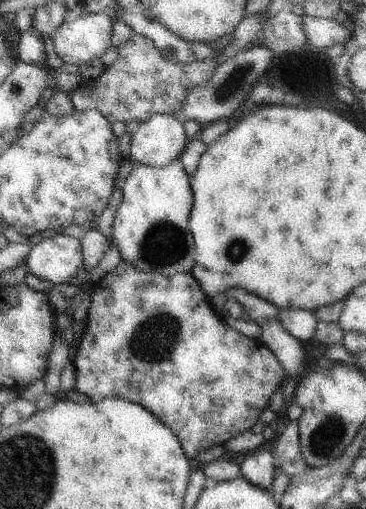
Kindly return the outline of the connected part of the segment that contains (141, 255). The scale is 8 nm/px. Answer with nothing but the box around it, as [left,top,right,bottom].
[112,159,197,277]

